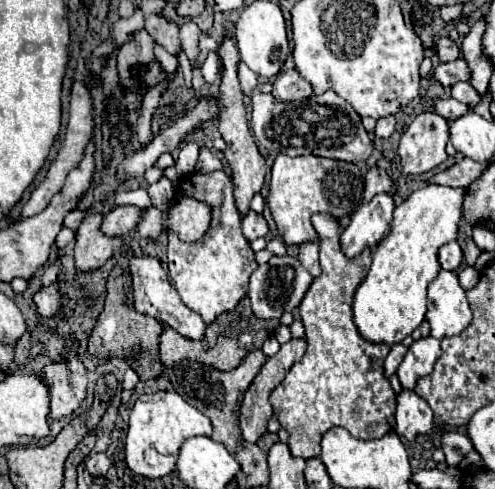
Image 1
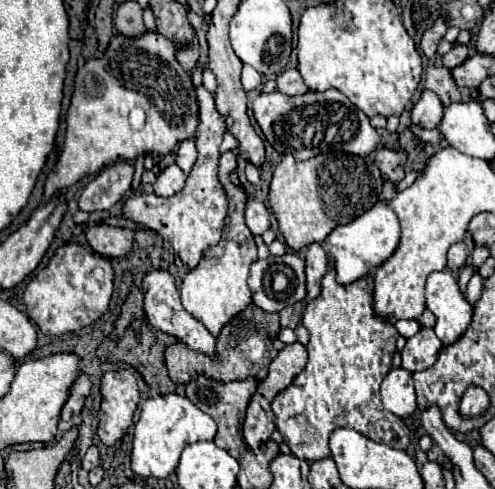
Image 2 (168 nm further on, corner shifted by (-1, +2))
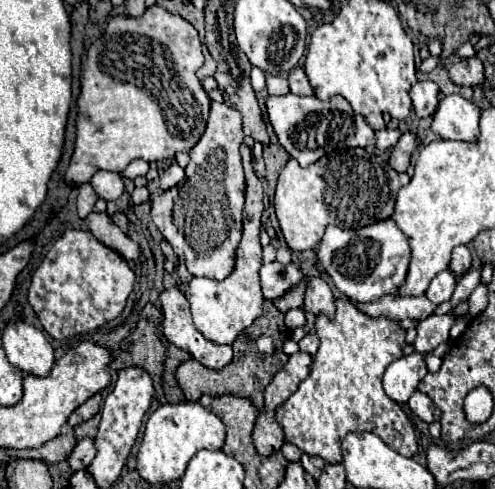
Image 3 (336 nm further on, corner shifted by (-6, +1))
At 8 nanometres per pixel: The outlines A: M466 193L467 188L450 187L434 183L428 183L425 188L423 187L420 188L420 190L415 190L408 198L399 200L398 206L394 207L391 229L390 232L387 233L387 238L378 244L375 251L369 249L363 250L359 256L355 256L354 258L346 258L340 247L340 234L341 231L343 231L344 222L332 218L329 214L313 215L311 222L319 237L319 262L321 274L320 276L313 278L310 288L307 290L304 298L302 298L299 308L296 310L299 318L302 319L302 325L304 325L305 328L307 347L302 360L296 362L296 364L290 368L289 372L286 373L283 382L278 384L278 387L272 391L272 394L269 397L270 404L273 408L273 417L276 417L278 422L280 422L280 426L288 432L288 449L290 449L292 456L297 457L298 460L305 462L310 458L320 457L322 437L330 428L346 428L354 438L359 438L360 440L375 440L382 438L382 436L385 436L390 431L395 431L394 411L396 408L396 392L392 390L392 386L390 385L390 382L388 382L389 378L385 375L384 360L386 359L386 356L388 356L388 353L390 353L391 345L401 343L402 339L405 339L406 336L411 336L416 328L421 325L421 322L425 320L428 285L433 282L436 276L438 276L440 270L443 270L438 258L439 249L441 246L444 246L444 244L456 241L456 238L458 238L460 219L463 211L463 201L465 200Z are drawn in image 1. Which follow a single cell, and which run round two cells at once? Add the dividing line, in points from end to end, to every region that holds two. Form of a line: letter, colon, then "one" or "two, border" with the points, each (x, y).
A: two, border (373, 251), (369, 270), (354, 290), (351, 314), (357, 331), (365, 339), (390, 345)

